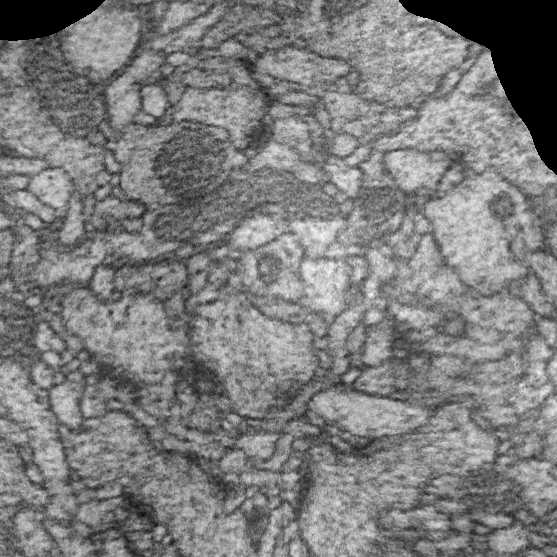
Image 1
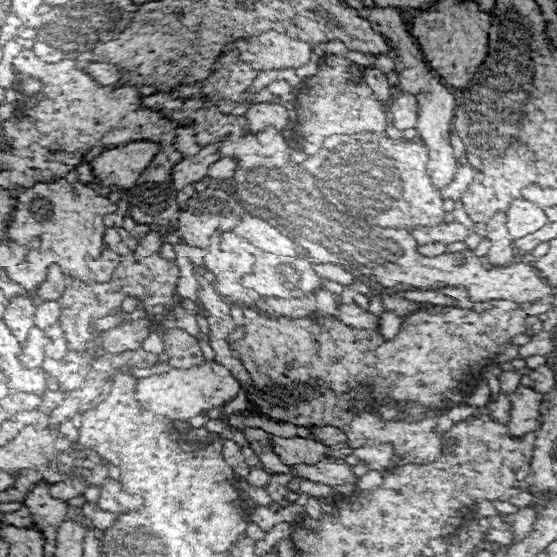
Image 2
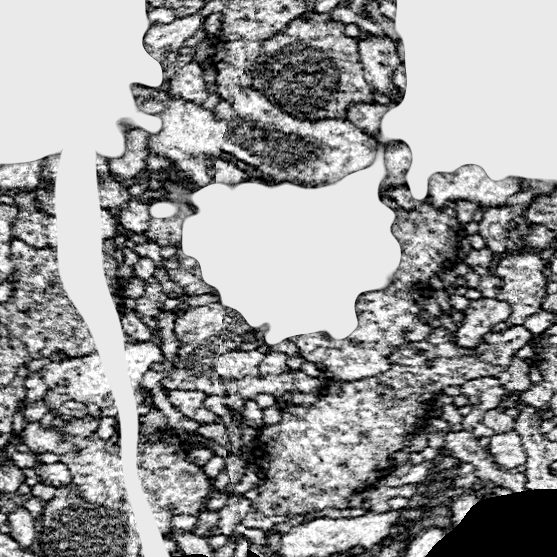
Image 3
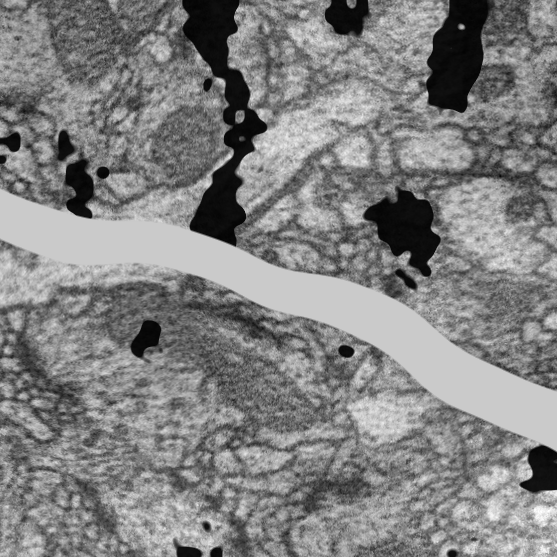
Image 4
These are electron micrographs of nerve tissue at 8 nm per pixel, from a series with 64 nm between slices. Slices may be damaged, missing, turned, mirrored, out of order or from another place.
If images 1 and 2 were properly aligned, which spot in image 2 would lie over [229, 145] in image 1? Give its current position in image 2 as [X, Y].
[321, 152]

